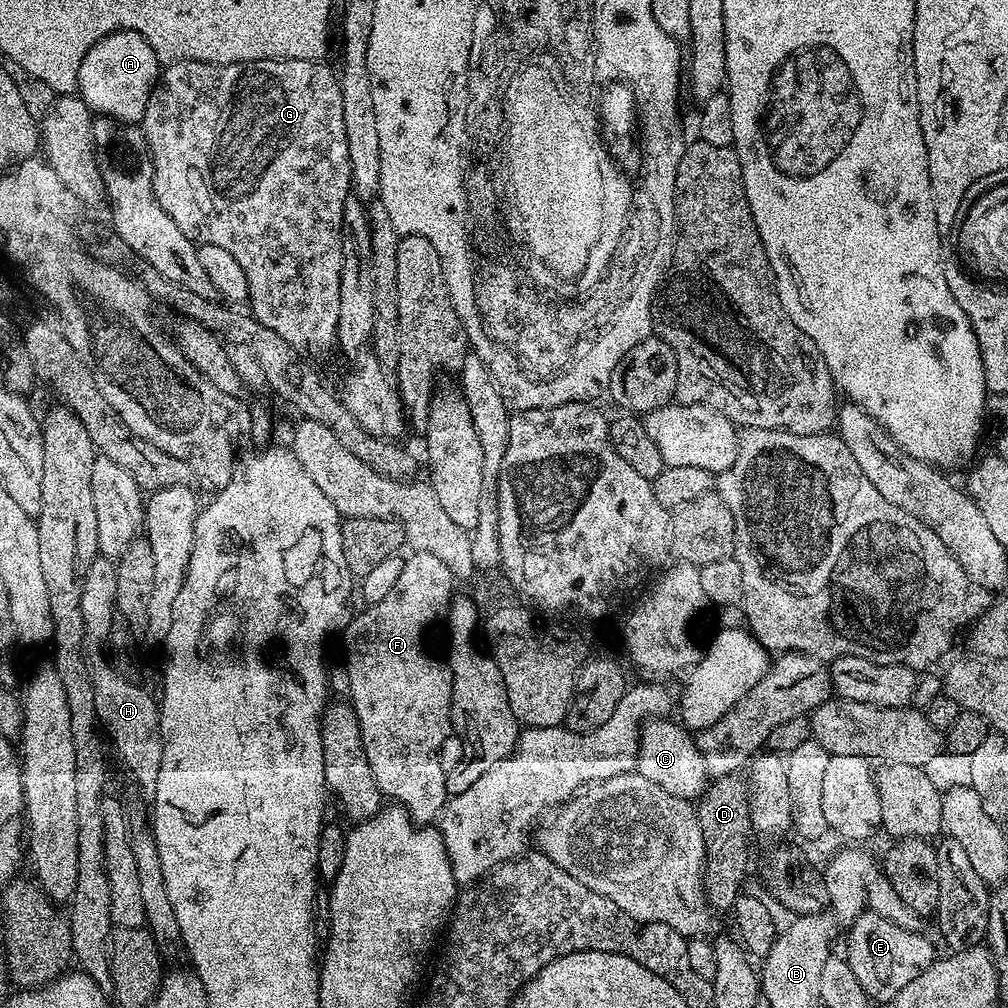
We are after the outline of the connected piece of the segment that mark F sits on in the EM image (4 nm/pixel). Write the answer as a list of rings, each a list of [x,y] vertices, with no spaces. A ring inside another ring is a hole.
[[[412,552],[402,566],[402,575],[394,582],[394,590],[376,604],[368,604],[365,612],[351,617],[342,633],[344,664],[348,667],[348,692],[358,726],[362,730],[362,746],[374,770],[381,797],[390,799],[408,811],[416,822],[432,822],[448,803],[448,776],[440,765],[440,747],[452,732],[452,672],[443,659],[428,653],[424,635],[436,619],[443,617],[452,601],[454,577],[438,558],[425,552]]]

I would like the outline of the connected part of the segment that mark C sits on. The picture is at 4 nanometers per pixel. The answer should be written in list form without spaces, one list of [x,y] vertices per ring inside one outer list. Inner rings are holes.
[[[652,718],[641,727],[636,771],[650,778],[650,782],[662,786],[666,794],[674,794],[674,798],[696,802],[710,783],[708,767],[704,756],[698,750],[693,733],[685,728],[683,723],[673,720]]]

